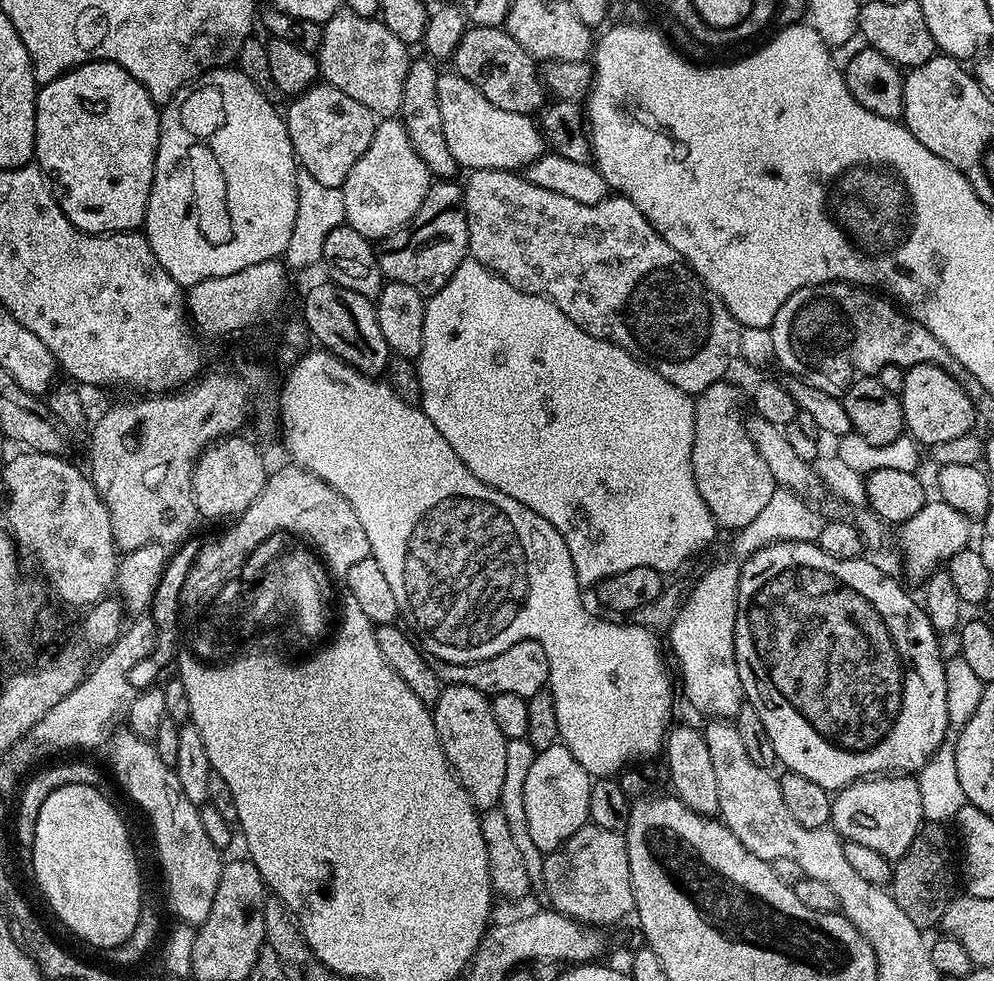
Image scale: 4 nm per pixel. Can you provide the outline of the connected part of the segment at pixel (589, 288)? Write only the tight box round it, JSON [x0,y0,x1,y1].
[462,168,742,394]

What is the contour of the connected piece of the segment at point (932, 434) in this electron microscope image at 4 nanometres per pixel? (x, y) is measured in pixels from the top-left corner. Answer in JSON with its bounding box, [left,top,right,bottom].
[900,364,977,446]

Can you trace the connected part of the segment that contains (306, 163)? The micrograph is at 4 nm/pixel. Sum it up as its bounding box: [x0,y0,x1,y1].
[286,82,377,189]

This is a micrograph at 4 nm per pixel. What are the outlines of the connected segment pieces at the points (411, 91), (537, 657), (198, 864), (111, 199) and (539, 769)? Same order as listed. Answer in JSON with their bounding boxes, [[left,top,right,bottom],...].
[[400,57,458,179],[428,640,550,698],[110,730,221,926],[34,60,161,234],[526,742,593,854]]

